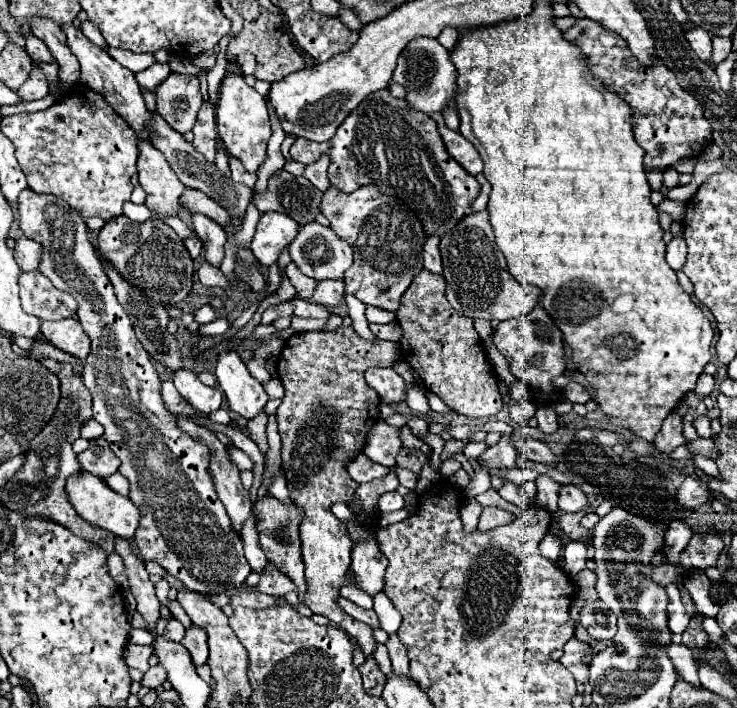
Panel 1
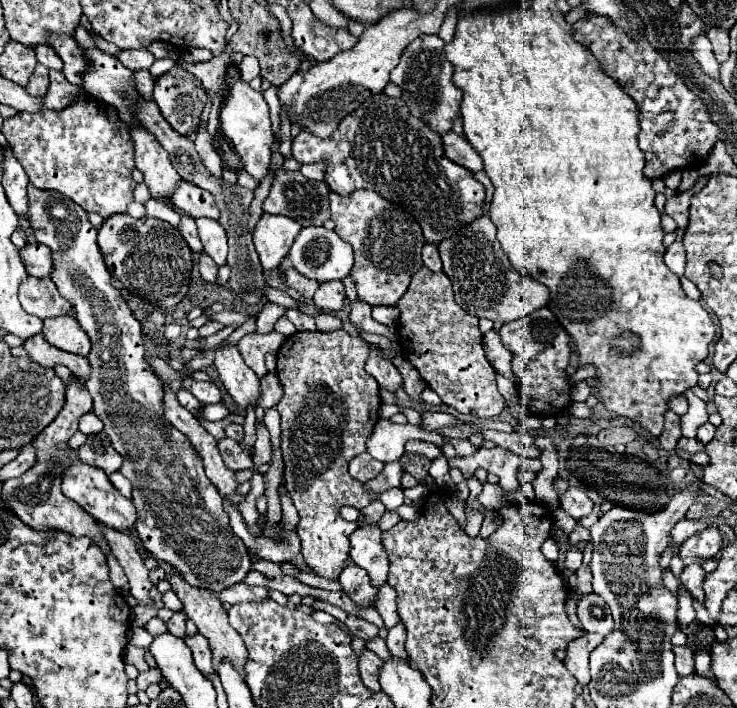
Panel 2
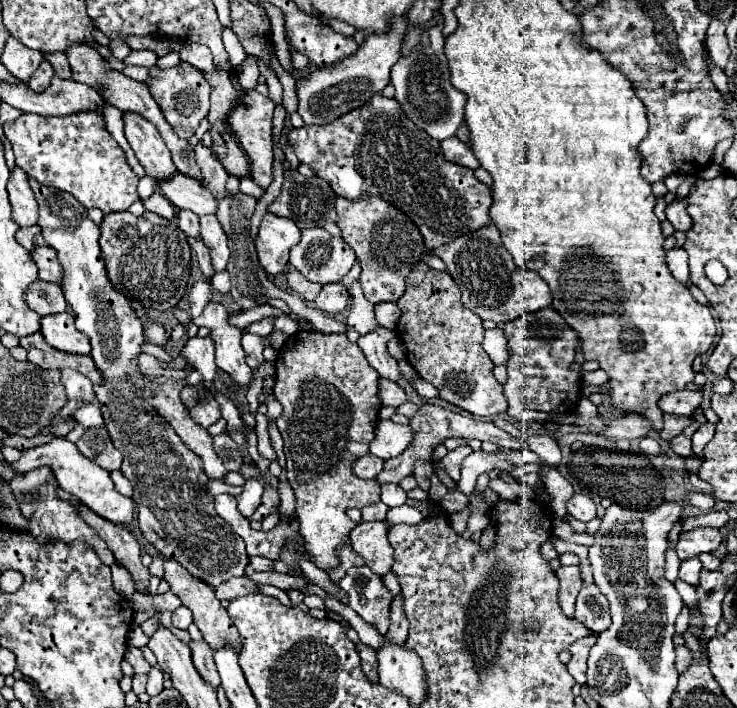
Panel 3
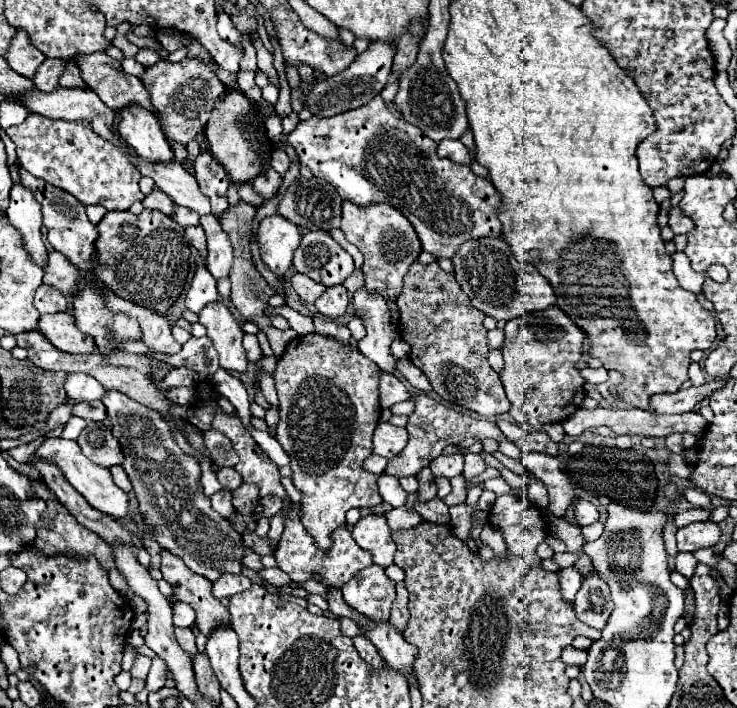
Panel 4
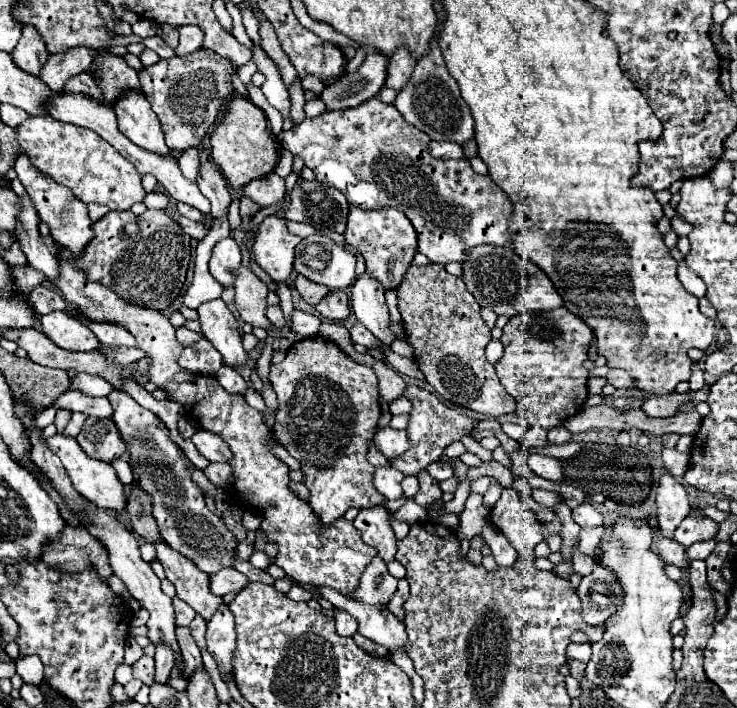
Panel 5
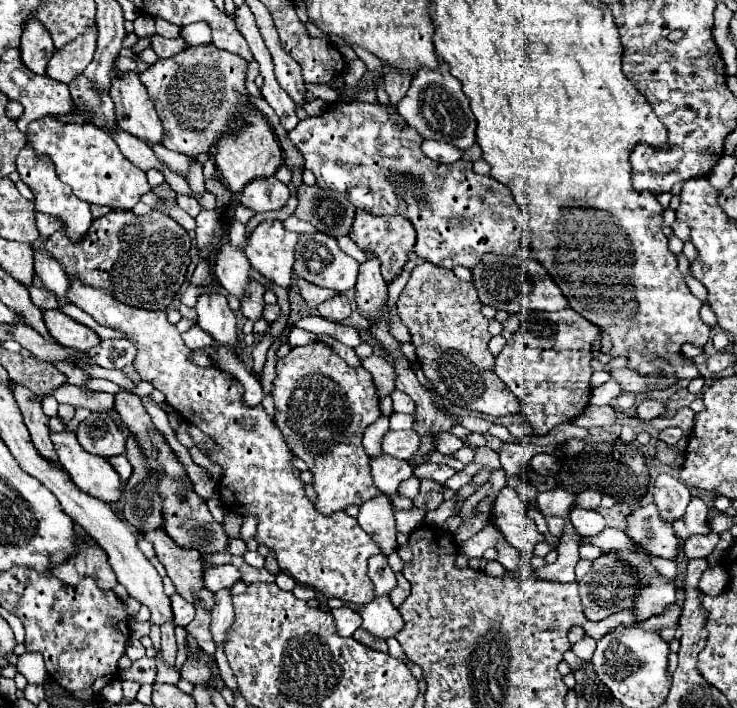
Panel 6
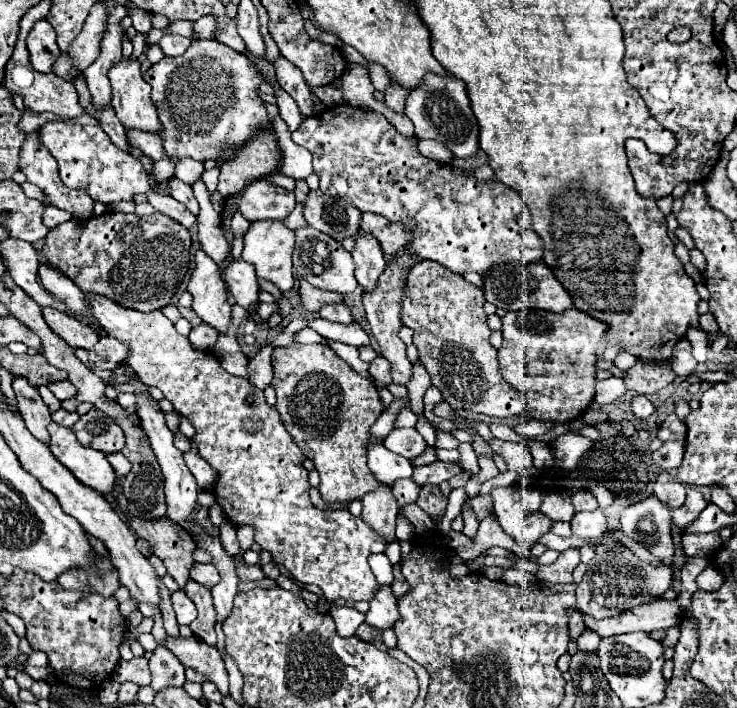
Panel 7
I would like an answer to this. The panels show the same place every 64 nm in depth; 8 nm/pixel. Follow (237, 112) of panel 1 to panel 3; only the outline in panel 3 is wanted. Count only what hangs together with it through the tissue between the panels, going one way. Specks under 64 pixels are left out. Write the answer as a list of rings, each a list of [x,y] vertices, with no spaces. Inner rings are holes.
[[[244,92],[240,106],[236,106],[230,116],[228,116],[228,124],[230,130],[238,136],[240,146],[246,150],[246,154],[252,160],[252,180],[256,180],[256,184],[266,190],[272,184],[272,162],[274,162],[274,154],[272,154],[272,114],[274,114],[274,102],[266,96],[260,96],[258,92]]]

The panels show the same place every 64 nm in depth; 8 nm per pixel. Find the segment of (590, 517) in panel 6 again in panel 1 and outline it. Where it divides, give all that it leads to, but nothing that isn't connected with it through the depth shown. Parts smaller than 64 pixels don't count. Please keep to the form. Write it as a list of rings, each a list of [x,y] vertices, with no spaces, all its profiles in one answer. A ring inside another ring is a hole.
[[[560,486],[558,506],[564,512],[582,512],[590,508],[590,500],[578,486]]]

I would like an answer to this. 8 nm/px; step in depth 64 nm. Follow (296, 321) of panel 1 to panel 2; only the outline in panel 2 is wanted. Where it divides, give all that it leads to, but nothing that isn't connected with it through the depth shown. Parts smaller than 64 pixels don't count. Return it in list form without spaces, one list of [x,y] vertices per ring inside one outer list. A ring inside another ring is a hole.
[[[288,308],[288,310],[286,310],[286,316],[292,320],[292,324],[296,326],[296,330],[316,330],[314,318],[308,316],[308,314],[302,314],[300,310]]]

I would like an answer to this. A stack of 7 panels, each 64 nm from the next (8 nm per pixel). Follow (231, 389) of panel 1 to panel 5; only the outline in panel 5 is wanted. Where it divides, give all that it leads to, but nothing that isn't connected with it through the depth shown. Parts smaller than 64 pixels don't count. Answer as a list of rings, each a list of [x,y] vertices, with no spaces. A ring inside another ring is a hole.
[[[222,298],[204,302],[198,308],[200,326],[204,338],[208,338],[214,348],[222,354],[226,366],[238,366],[246,360],[246,352],[242,348],[242,336],[238,332],[238,324],[234,314],[228,310]]]

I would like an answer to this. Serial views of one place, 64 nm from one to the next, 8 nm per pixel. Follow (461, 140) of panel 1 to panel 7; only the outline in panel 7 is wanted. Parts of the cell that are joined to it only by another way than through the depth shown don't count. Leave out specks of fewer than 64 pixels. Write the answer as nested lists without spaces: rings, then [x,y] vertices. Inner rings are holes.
[[[418,140],[418,150],[422,156],[438,162],[450,162],[454,156],[436,140]]]

